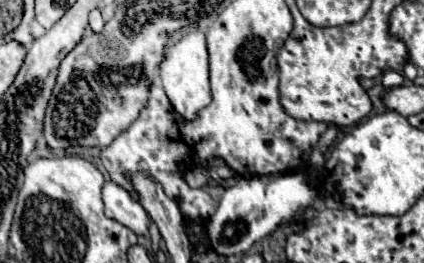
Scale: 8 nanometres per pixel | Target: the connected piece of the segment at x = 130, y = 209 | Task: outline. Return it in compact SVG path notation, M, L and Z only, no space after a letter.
M107 181L103 185L103 205L105 205L105 215L115 219L117 223L129 227L137 235L145 235L149 227L149 219L145 209L129 197L125 189L121 189L117 183Z

